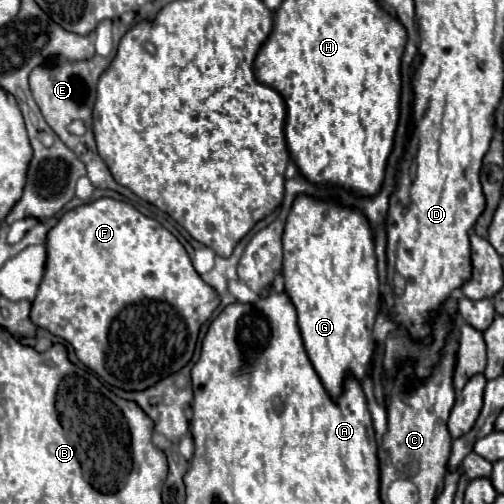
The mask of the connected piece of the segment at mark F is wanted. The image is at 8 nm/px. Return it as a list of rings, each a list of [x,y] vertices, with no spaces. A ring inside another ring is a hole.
[[[100,198],[100,200],[94,200],[90,204],[84,204],[84,206],[78,206],[70,212],[66,212],[58,224],[48,232],[48,242],[46,242],[46,250],[48,250],[48,260],[46,260],[46,272],[44,272],[44,278],[40,282],[40,288],[38,288],[38,294],[32,302],[32,322],[36,326],[42,326],[46,330],[50,330],[52,334],[68,340],[74,350],[76,350],[76,356],[82,364],[86,364],[88,368],[92,368],[98,376],[102,376],[108,384],[112,386],[118,386],[122,390],[144,390],[148,386],[154,386],[158,380],[182,370],[192,354],[194,354],[194,346],[196,346],[196,340],[198,340],[198,332],[200,332],[200,326],[212,316],[212,312],[218,308],[220,300],[218,300],[218,294],[214,292],[212,286],[208,286],[200,274],[194,270],[192,262],[190,262],[190,256],[188,252],[184,250],[184,246],[178,242],[178,238],[168,232],[160,222],[140,214],[134,206],[126,204],[126,202],[120,202],[120,200],[112,200],[112,198]]]

